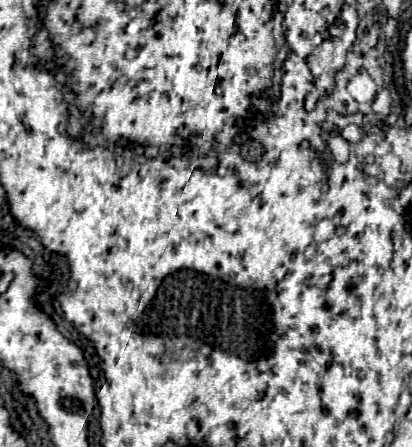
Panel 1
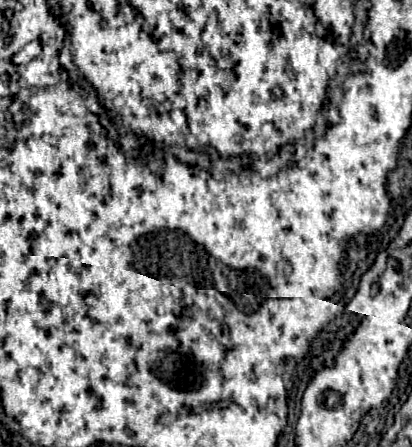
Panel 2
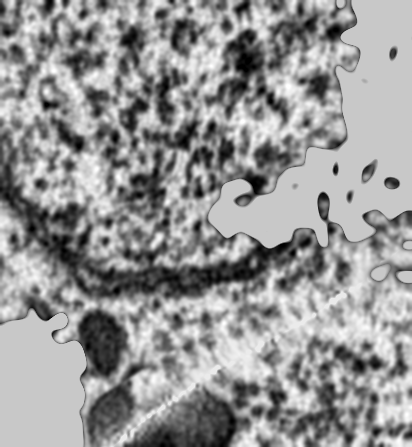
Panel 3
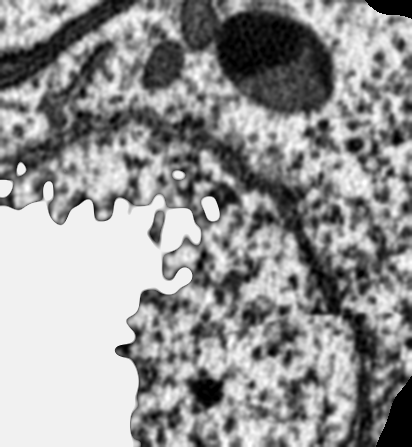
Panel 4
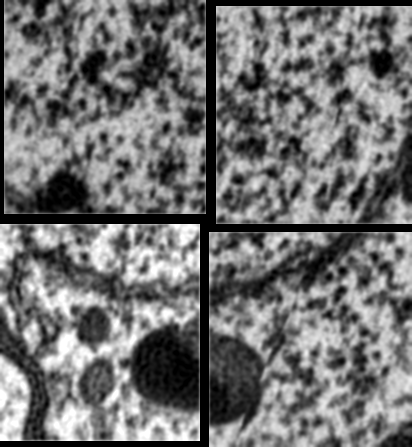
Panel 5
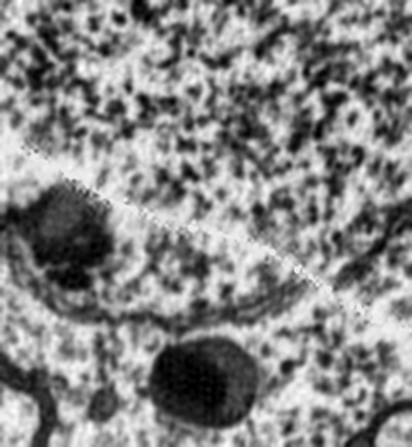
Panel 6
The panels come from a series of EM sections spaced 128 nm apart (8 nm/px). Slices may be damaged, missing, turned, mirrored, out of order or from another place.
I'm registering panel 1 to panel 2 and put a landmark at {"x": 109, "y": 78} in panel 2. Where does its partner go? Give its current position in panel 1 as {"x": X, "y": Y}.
{"x": 262, "y": 131}

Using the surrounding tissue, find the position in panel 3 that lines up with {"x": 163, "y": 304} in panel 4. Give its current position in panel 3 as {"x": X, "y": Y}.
{"x": 195, "y": 144}

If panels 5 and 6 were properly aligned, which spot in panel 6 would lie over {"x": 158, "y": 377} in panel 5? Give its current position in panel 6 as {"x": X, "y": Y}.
{"x": 173, "y": 389}

